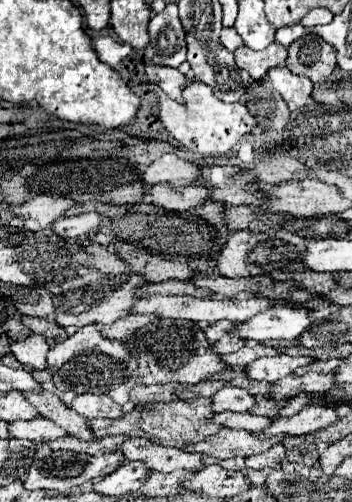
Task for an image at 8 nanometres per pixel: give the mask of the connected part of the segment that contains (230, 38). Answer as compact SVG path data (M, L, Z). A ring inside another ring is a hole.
M223 28L221 30L221 38L219 38L231 52L235 50L235 46L239 46L239 44L243 44L243 40L241 40L241 36L235 32L235 28Z

